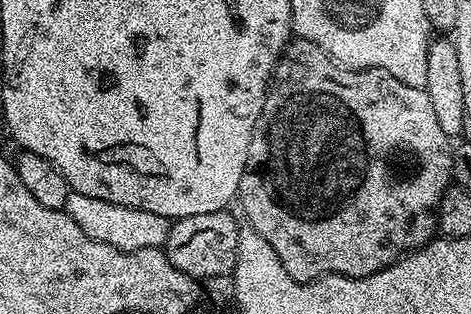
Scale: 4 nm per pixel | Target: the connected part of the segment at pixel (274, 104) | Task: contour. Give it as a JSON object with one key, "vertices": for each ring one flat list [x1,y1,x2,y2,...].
{"vertices":[[294,37,286,44,286,50,274,69,270,86,266,89,266,100,248,145,248,161,238,186,237,202,242,203,242,211,251,223,249,226,260,233,268,245,272,245,276,257,280,257,280,265,284,265,284,269,288,269,296,281,308,283,312,279,321,279,323,275,347,275,359,279,392,266,403,255,417,251,435,238,438,231,438,206,442,194,452,183,451,165,452,139,444,133,444,129,440,129,440,121,436,121,436,112,432,109,432,101,428,101,426,90,404,85,404,81,392,77,392,73,379,67,347,69,335,63,312,41]]}

